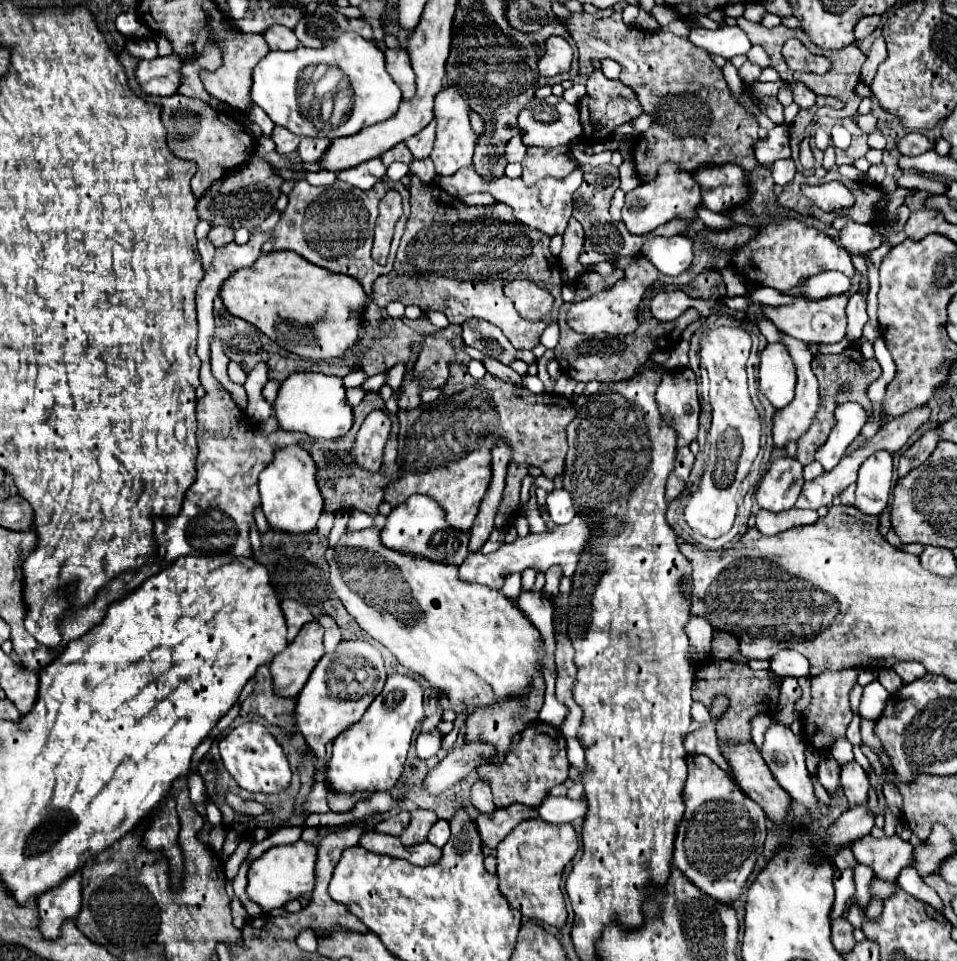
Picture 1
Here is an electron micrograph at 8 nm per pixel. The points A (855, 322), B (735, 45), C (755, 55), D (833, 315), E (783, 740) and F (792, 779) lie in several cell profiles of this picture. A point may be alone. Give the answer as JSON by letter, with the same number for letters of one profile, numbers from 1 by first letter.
{"A":1,"B":2,"C":3,"D":4,"E":5,"F":5}

